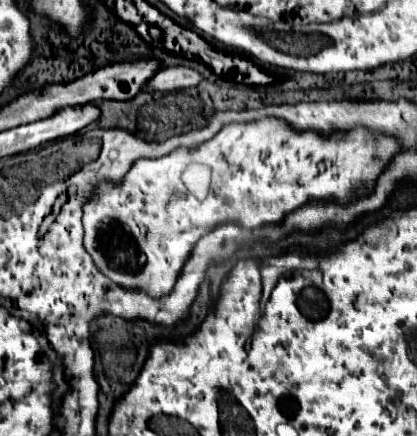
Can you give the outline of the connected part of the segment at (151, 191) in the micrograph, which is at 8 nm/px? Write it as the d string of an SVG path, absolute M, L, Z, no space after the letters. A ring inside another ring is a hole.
M276 119L230 123L222 127L222 131L214 139L202 143L202 147L194 151L178 149L162 159L140 159L140 163L134 163L120 185L96 185L94 199L84 207L84 247L90 251L98 269L114 283L122 283L124 287L142 287L148 295L160 297L172 291L190 251L194 249L198 239L206 235L206 231L214 225L230 219L254 229L264 223L282 221L286 213L310 199L348 203L352 197L372 191L378 173L382 173L388 159L398 151L400 145L396 143L396 139L374 135L370 131L350 131L350 135L346 137L342 137L342 133L336 133L326 139L312 131L290 131L286 123L278 123ZM190 163L208 165L212 171L210 189L204 201L198 201L180 179L182 167Z

